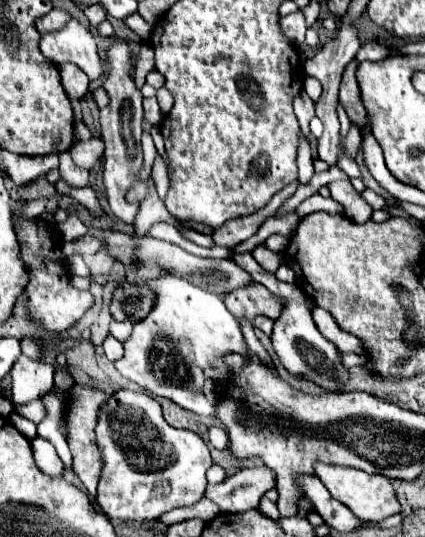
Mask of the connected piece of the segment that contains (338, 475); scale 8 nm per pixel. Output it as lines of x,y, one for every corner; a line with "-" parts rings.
316,463
314,471
316,471
316,477
324,483
324,487
332,493
332,497
338,499
340,503
344,503
362,521
382,521
400,511
400,503
396,501
394,487
392,487
390,479
386,479
386,477
368,475
362,469
328,465
328,463

